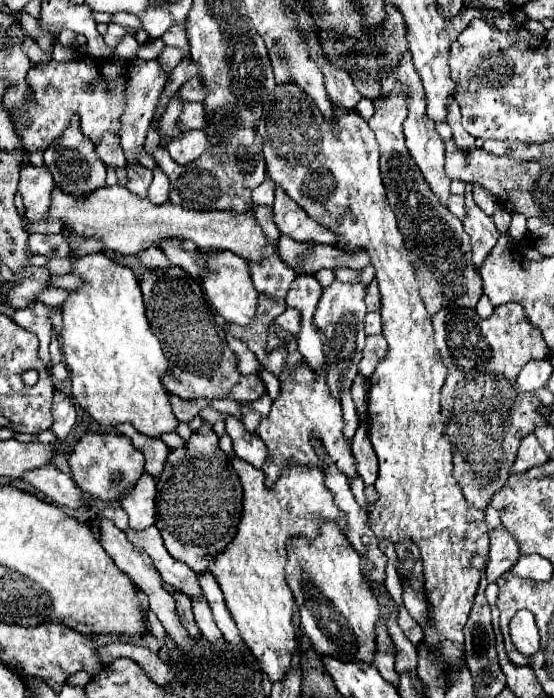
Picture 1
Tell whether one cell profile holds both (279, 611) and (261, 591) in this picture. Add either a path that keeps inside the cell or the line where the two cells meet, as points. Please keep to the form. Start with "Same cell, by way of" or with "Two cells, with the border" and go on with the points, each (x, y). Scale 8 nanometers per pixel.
Same cell, by way of (268, 603)

